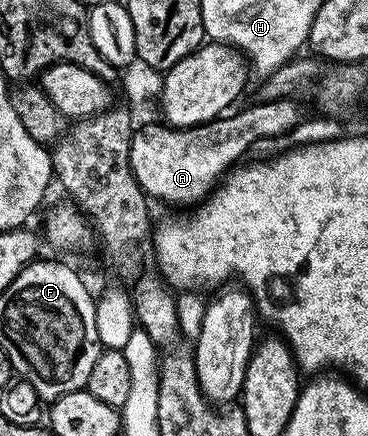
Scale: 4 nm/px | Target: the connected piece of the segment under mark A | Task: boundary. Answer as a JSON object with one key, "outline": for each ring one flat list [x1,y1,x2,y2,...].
{"outline":[[292,98,256,102,245,112,233,111,193,128,174,128,164,122,144,124,141,128,139,125,130,142,130,170,136,185,153,201,165,200,168,204,187,206,199,204,229,169,248,156,252,142,263,136,282,135,301,122,302,114,296,102]]}

